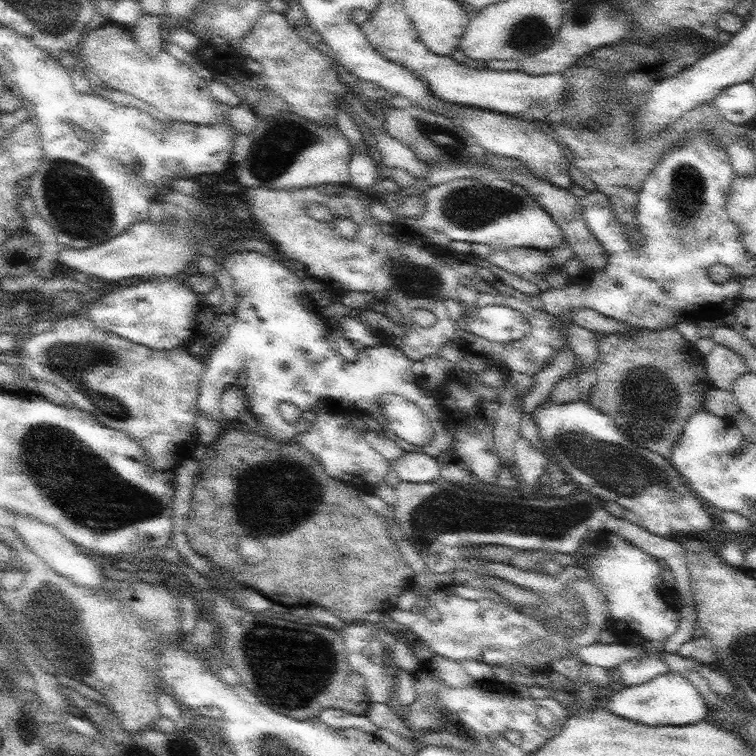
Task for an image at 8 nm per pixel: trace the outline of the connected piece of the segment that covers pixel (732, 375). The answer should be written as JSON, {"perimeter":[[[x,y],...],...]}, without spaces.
{"perimeter":[[[716,345],[703,357],[706,372],[716,389],[731,392],[737,378],[750,372],[744,358],[727,346]]]}

